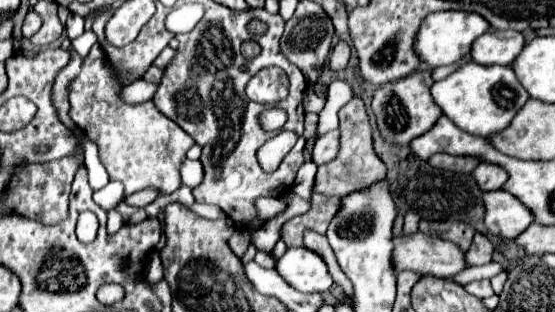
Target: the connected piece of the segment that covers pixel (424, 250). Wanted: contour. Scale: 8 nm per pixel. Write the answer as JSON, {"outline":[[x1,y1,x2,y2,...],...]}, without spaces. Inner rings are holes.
{"outline":[[416,233,412,237,394,239,394,267,412,269,422,275,452,277,466,269,464,251,452,243,434,235]]}

